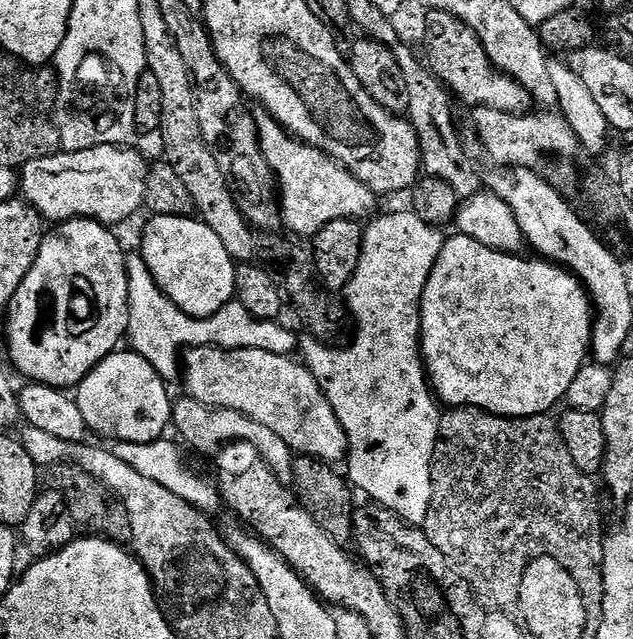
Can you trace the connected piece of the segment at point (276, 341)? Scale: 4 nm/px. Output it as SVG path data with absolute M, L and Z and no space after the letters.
M131 254L127 256L127 285L129 286L129 322L127 323L127 336L129 341L131 340L130 347L137 353L141 358L145 358L149 362L149 366L153 366L153 370L157 370L157 374L162 380L168 382L178 381L181 376L181 353L188 346L194 346L197 348L206 348L208 346L212 348L260 348L261 350L269 350L269 354L281 354L282 356L291 356L294 353L295 348L295 336L287 328L282 328L282 323L273 320L259 320L253 314L249 314L249 310L245 310L245 306L238 302L232 302L227 304L223 309L217 310L210 319L199 320L190 317L189 314L185 314L177 305L173 303L159 288L157 282L154 281L153 274L150 273L149 268L143 261L143 258L139 254Z

